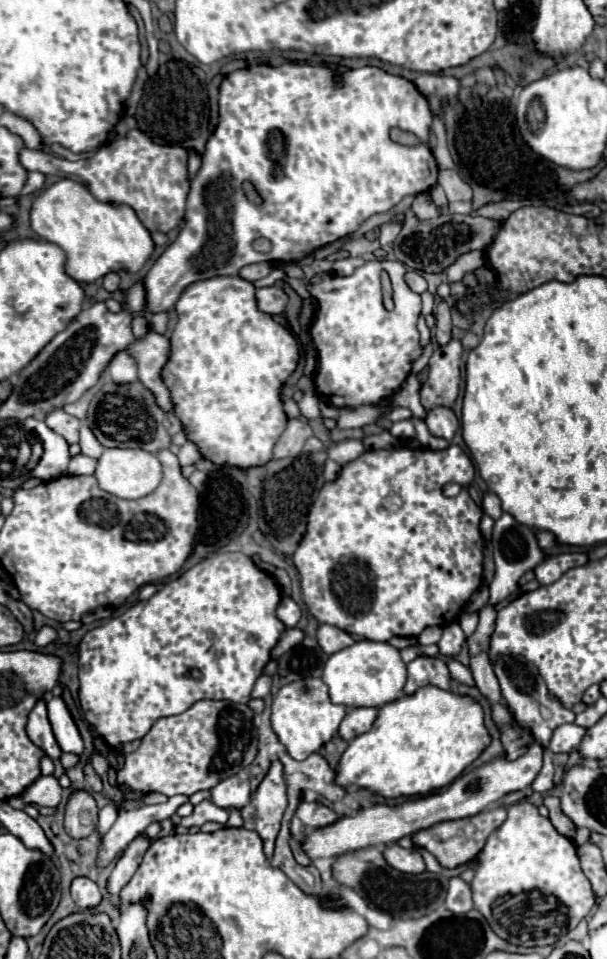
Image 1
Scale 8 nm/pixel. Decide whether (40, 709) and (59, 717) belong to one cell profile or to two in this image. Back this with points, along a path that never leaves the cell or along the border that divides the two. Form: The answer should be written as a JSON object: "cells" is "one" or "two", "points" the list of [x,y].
{"cells":"two","points":[[45,703],[47,707],[47,716],[50,720],[50,725],[52,731],[54,732],[54,737],[56,738],[56,741],[58,742],[60,749]]}

